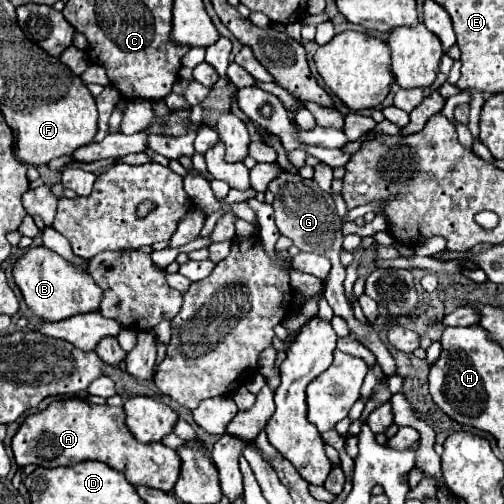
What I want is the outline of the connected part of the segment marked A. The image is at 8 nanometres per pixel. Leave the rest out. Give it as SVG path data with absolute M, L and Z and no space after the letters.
M80 398L56 400L46 410L30 414L12 438L12 450L18 466L36 464L56 468L98 460L122 472L130 484L142 484L162 492L172 492L180 472L180 456L176 450L162 442L140 444L132 438L132 434L128 434L128 430L124 430L122 408L108 404L98 406Z

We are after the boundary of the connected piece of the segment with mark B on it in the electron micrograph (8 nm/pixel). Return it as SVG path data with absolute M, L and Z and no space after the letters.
M44 246L30 248L24 256L16 260L14 282L20 288L28 308L46 322L64 320L82 312L96 312L102 298L100 286L94 282L94 278L88 272L84 272L78 266L72 266L62 256Z

